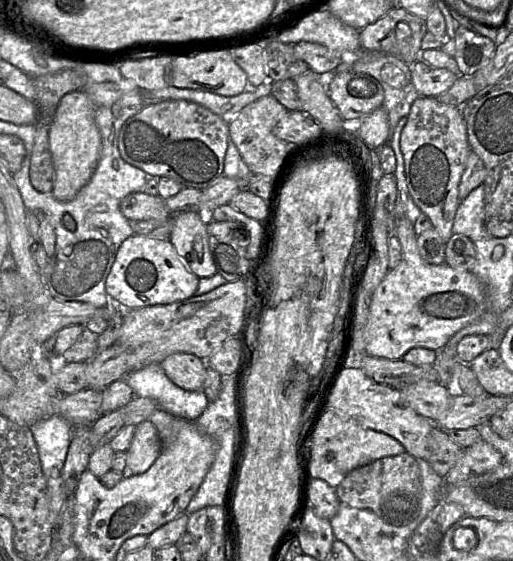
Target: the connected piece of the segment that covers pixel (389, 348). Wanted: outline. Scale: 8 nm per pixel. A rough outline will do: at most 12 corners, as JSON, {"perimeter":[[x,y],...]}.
{"perimeter":[[397,218],[402,260],[372,295],[365,353],[437,350],[477,319],[471,272],[431,265]]}

